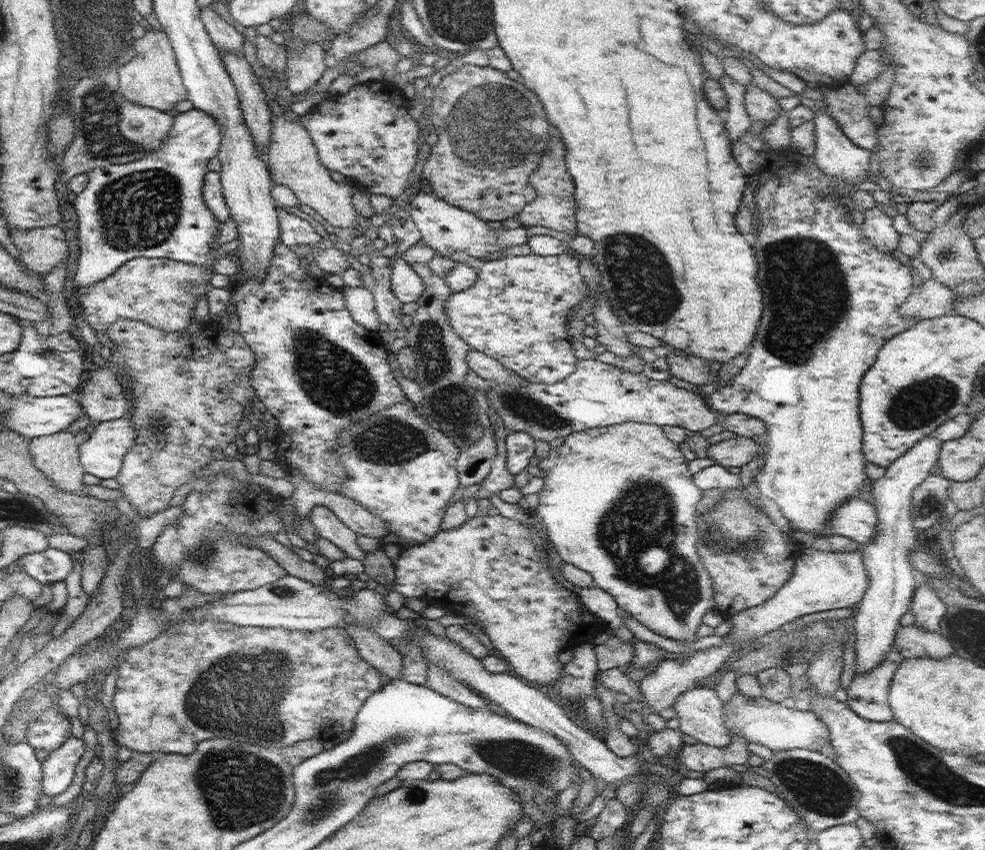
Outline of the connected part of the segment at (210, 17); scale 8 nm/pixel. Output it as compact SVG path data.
M211 5L201 10L200 17L211 41L220 52L236 51L245 55L247 44L243 34L222 20Z

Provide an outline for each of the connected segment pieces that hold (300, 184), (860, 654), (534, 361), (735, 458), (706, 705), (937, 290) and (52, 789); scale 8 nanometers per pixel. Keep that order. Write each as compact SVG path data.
M283 109L279 115L272 116L272 132L270 142L265 152L266 164L273 176L275 184L283 184L292 189L296 198L306 206L313 208L326 222L340 228L361 229L364 234L375 237L377 219L364 218L354 205L352 205L352 194L359 190L352 181L340 183L330 177L330 171L322 166L318 160L318 151L314 141L301 121L292 122L285 115L287 110Z
M934 437L922 439L906 454L894 460L882 478L874 481L871 492L876 507L877 531L870 542L861 546L862 560L868 573L868 588L854 614L856 673L865 673L883 661L895 643L900 617L910 611L915 589L923 578L923 574L912 566L910 558L917 547L918 536L913 521L912 494L929 477L930 470L938 462L941 444Z
M562 253L556 256L500 255L483 260L477 279L470 288L452 292L445 311L453 331L474 350L498 360L504 368L522 376L528 382L552 385L574 373L577 358L570 341L568 326L574 307L586 297L587 286L579 271L579 260Z
M742 436L734 440L724 440L709 446L707 458L712 458L715 464L723 467L738 466L740 468L754 460L760 453L766 452L766 449L759 443L756 443L754 438Z
M698 684L677 696L673 707L679 720L678 729L683 733L718 748L730 744L730 732L723 725L723 702L713 688Z
M933 278L918 281L910 296L901 304L899 313L922 320L938 318L953 312L954 299L955 292Z
M71 734L60 748L53 750L42 762L42 786L46 796L62 794L72 784L74 769L84 750L84 741Z

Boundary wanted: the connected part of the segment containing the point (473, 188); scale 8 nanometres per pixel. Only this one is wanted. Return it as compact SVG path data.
M462 64L457 71L444 76L433 90L435 97L430 118L437 129L438 142L431 147L422 175L432 185L433 193L458 208L476 213L486 222L503 221L522 211L537 196L529 176L540 165L542 151L553 135L545 108L535 92L524 83L510 79L504 71L489 65L468 64Z

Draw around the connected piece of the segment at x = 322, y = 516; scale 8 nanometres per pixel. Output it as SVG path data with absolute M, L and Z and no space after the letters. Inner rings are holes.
M314 506L309 513L317 534L338 545L348 557L365 559L367 553L358 546L357 534L342 523L326 506Z

